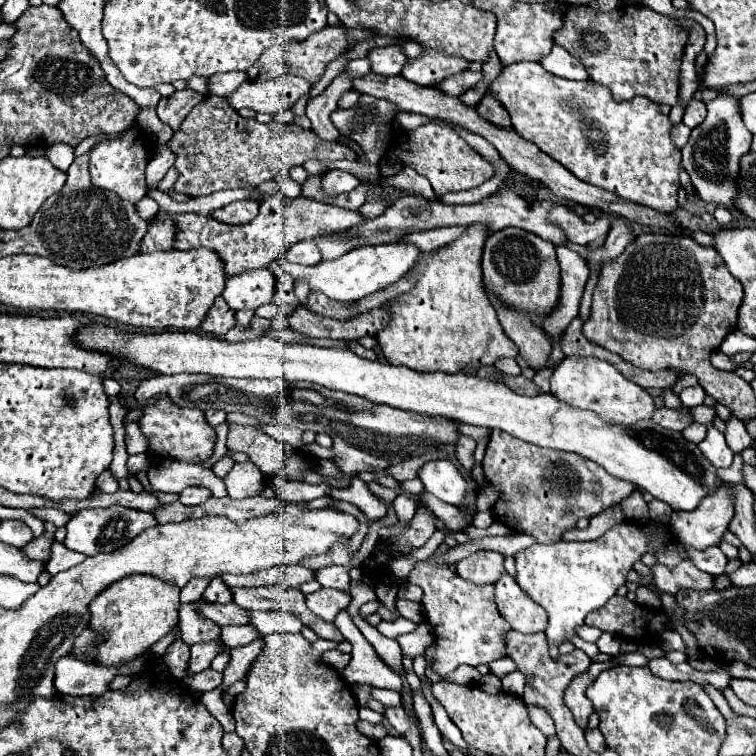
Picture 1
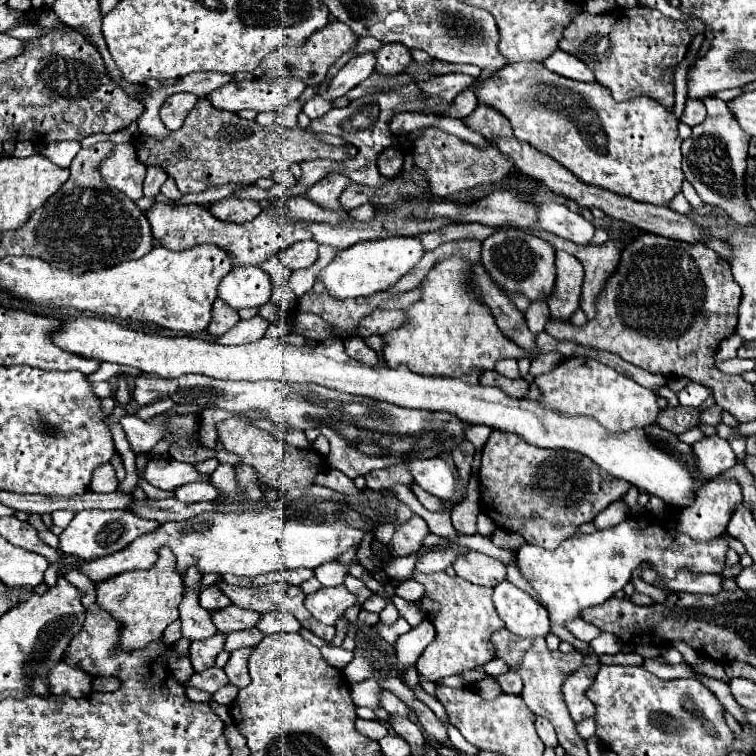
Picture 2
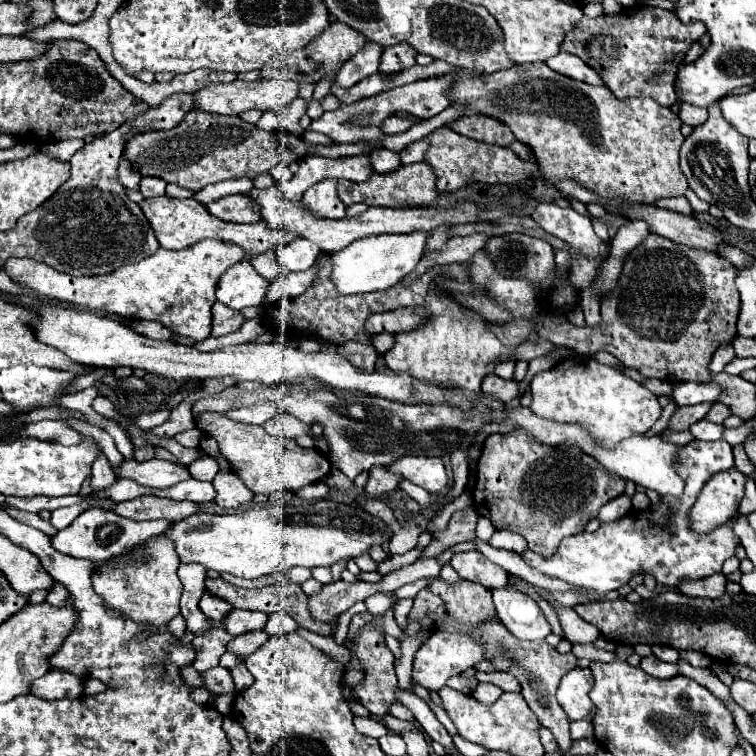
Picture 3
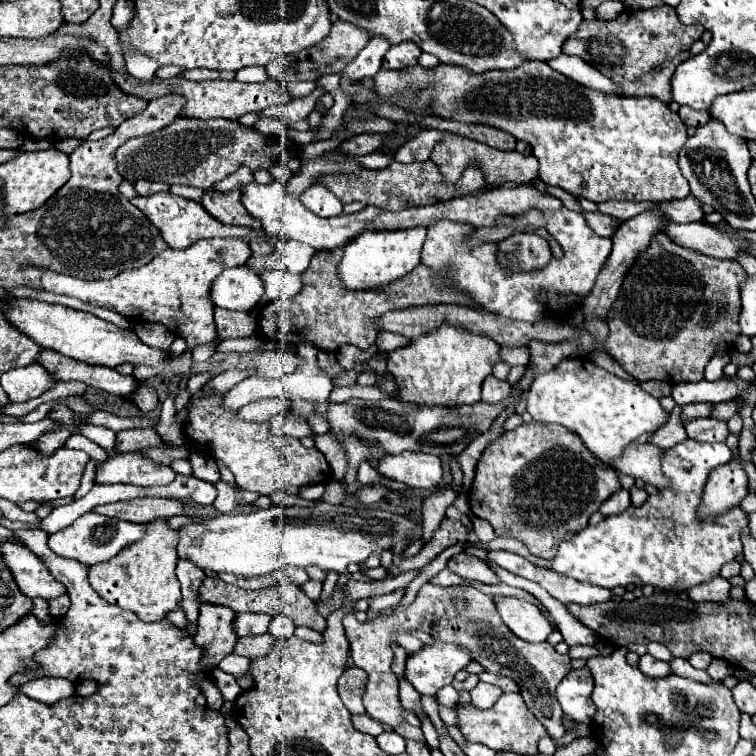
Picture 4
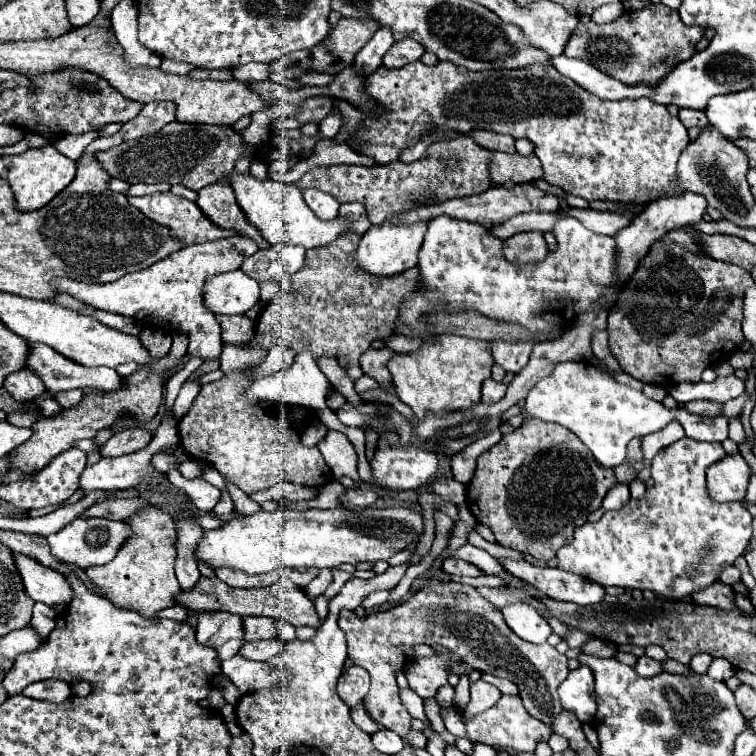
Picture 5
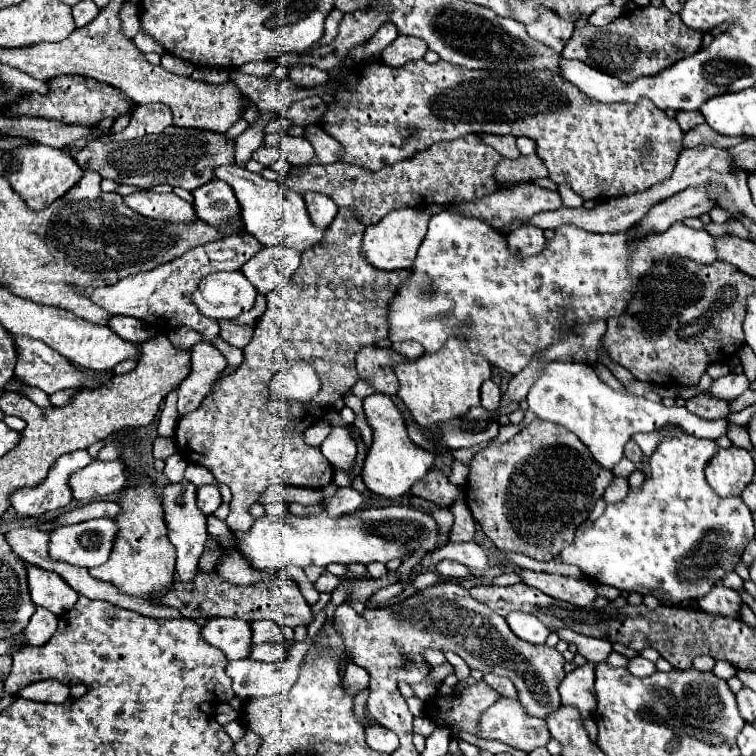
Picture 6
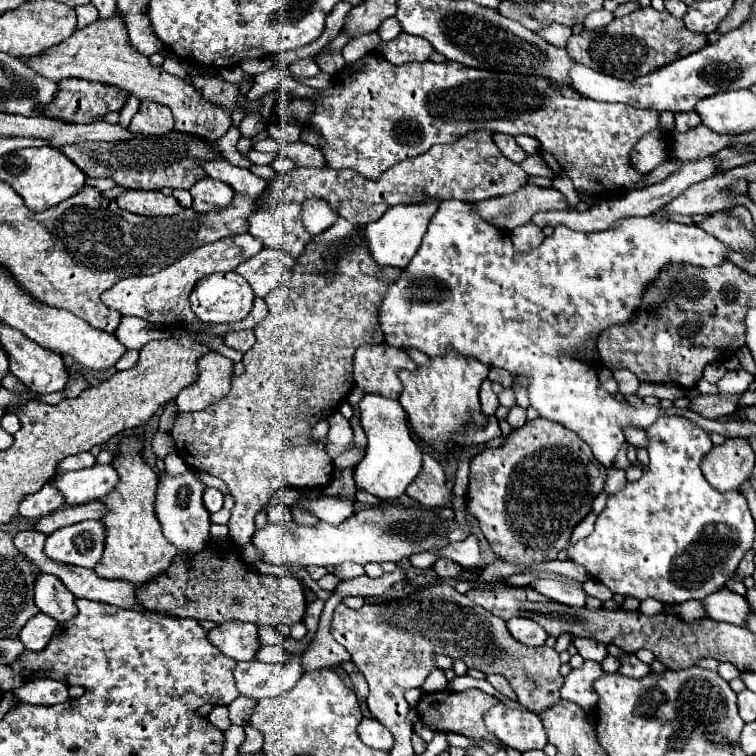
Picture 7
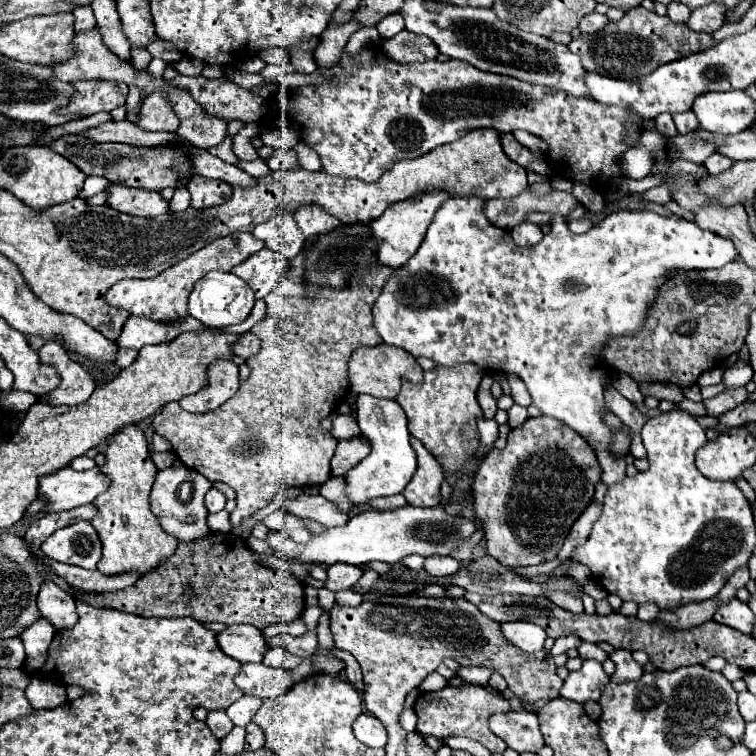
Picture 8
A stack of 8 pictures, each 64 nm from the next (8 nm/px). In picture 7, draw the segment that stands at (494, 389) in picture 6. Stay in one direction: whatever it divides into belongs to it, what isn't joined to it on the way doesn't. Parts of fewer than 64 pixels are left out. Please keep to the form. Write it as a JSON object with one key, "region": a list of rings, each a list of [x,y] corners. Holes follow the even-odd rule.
{"region":[[[486,378],[484,382],[482,382],[482,388],[480,388],[480,402],[482,402],[482,412],[484,414],[494,414],[496,412],[496,408],[498,408],[498,396],[494,394],[494,390],[492,390],[492,382]]]}

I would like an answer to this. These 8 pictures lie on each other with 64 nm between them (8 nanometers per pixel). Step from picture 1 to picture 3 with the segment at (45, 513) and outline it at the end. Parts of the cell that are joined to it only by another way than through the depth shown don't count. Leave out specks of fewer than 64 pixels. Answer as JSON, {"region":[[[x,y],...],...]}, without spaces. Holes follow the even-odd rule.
{"region":[[[80,504],[80,506],[70,506],[70,508],[58,508],[58,510],[54,510],[52,512],[52,518],[50,518],[50,522],[52,522],[52,526],[54,528],[58,528],[58,530],[62,530],[62,528],[66,528],[82,510],[86,510],[88,506],[86,504]]]}

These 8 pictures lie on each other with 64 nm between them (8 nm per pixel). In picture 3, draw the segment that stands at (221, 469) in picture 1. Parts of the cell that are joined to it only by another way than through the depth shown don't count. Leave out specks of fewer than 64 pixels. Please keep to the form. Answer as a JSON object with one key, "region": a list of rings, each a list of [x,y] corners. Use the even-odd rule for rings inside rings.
{"region":[[[218,472],[216,478],[212,480],[212,486],[214,490],[218,492],[216,496],[216,502],[222,506],[222,508],[238,508],[240,504],[252,500],[252,492],[244,486],[244,482],[232,474],[232,472]]]}

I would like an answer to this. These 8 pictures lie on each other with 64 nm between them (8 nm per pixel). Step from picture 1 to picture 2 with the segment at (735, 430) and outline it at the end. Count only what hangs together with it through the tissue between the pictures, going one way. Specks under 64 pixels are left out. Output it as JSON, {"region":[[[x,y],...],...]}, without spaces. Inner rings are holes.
{"region":[[[732,436],[732,438],[728,438],[728,442],[730,442],[734,454],[740,460],[744,460],[744,454],[746,454],[746,436]]]}

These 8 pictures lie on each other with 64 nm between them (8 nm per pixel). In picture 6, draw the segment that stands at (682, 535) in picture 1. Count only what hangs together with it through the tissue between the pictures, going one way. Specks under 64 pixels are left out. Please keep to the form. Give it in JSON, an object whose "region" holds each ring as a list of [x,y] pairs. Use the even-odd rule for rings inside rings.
{"region":[[[742,448],[720,450],[706,466],[706,482],[718,496],[740,496],[752,482],[754,460]]]}

